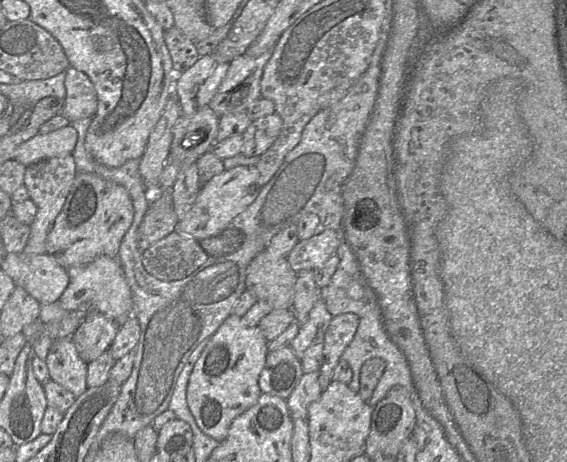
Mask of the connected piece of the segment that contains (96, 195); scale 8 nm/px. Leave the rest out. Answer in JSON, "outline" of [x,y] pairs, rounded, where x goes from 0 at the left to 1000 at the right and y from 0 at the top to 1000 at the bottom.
{"outline":[[[136,372],[109,457],[85,506],[81,550],[118,584],[159,569],[178,552],[206,558],[213,522],[235,470],[235,437],[219,403],[169,374]]]}

